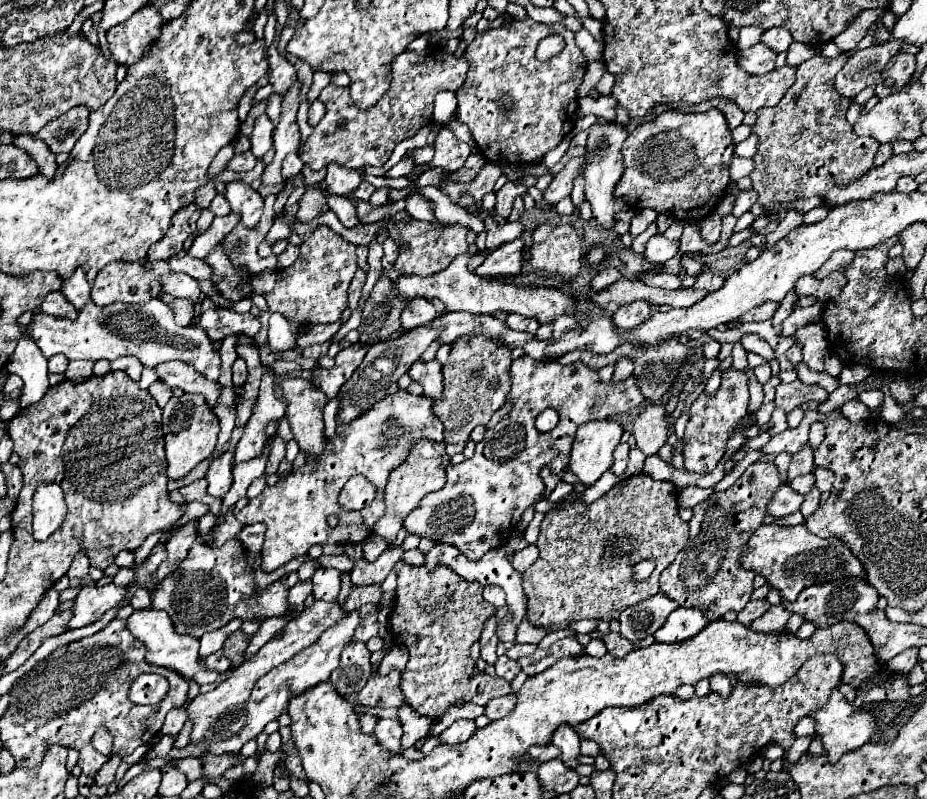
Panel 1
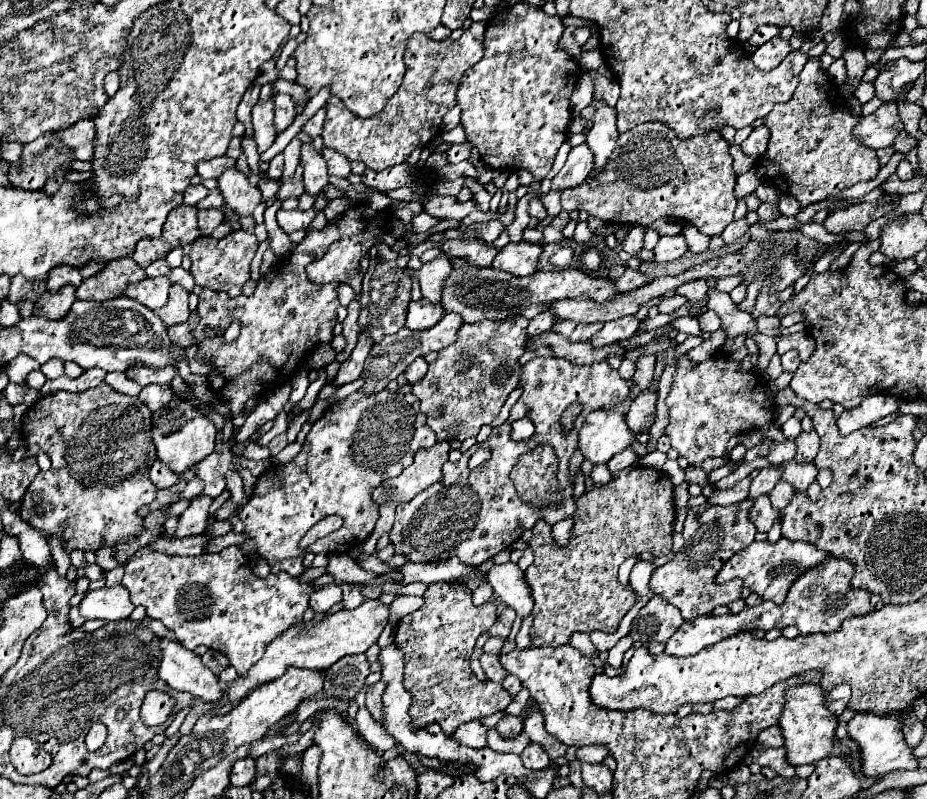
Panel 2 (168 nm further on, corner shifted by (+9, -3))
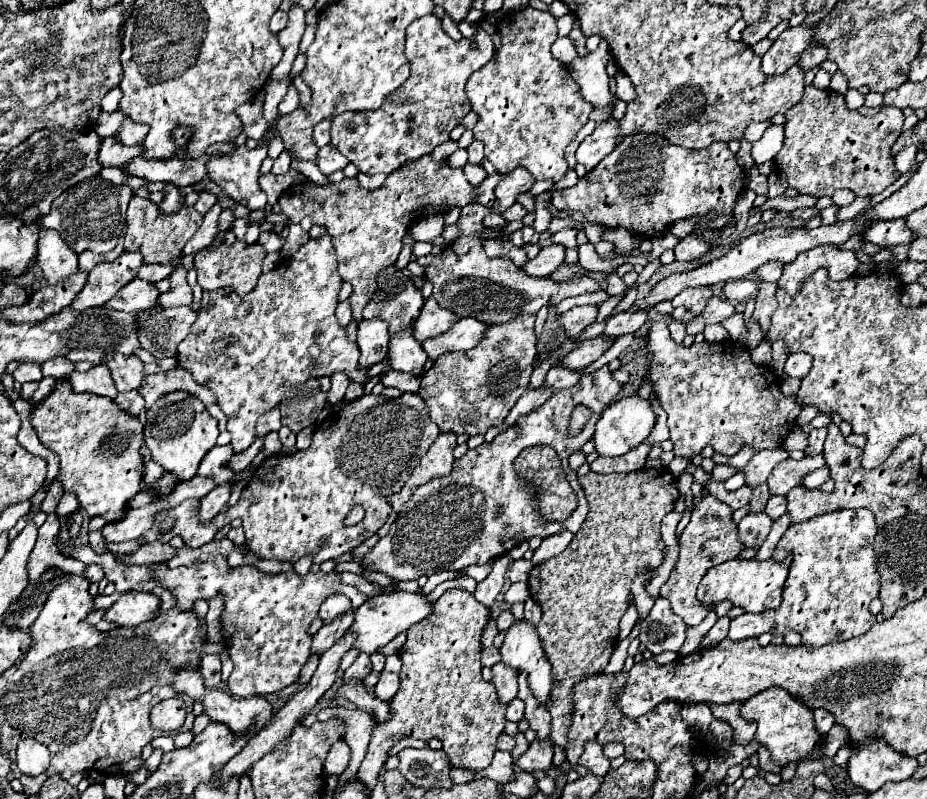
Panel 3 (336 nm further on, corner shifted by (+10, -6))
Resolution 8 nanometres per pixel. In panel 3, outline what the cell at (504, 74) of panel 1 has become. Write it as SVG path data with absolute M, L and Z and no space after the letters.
M524 8L512 14L504 14L498 22L498 32L502 36L502 48L496 56L478 72L474 72L466 84L466 94L472 102L472 110L480 116L474 126L474 140L482 140L484 156L502 174L514 168L526 168L536 180L562 180L568 172L568 162L564 160L566 146L576 138L578 130L588 122L594 106L586 102L580 94L580 86L570 78L568 68L556 60L550 46L558 38L556 18L550 12L540 12L534 8Z

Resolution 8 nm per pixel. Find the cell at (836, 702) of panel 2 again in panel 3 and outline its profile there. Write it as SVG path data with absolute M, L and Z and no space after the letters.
M816 710L814 712L814 726L816 726L818 734L826 734L834 726L832 714L828 714L828 710Z

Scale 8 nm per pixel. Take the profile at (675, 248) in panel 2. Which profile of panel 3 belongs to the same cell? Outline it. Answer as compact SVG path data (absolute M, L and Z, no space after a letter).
M692 232L690 236L686 236L684 240L678 242L678 246L674 248L676 252L676 260L688 262L688 260L696 260L700 256L704 256L710 250L710 244L702 240L700 232Z

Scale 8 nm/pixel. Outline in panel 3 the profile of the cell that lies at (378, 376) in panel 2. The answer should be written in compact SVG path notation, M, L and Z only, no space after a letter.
M462 318L448 330L448 334L442 334L440 338L430 338L424 342L424 350L430 356L430 360L436 360L444 352L458 352L458 350L470 350L478 346L478 342L484 338L490 324L484 324L476 318Z

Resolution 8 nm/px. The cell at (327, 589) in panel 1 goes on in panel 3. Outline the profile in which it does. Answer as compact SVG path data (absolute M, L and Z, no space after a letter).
M330 596L322 608L320 608L320 618L324 624L330 624L334 622L338 616L346 614L348 610L352 610L352 604L350 604L350 598L346 596Z

